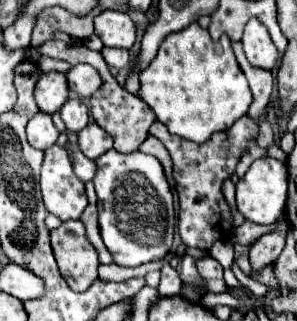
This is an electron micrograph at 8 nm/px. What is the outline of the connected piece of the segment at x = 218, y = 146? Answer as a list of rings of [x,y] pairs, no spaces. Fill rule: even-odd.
[[[242,116],[242,120],[238,120],[228,132],[216,132],[208,142],[202,144],[178,138],[176,134],[168,134],[168,128],[162,122],[154,122],[150,134],[166,146],[174,162],[172,178],[180,198],[178,232],[182,242],[192,248],[210,248],[218,238],[224,238],[226,232],[232,232],[232,218],[222,194],[222,182],[234,174],[246,142],[258,136],[258,126],[248,116]]]

